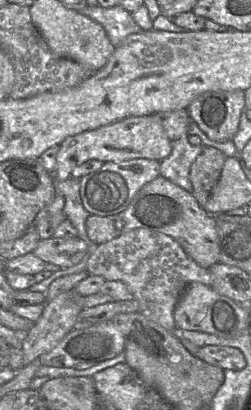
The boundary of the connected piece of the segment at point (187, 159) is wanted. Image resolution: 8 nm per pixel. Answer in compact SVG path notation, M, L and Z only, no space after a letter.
M183 135L172 141L170 155L160 161L160 175L192 193L193 186L189 177L190 168L206 146L203 144L193 146L188 143L187 137L188 135Z

